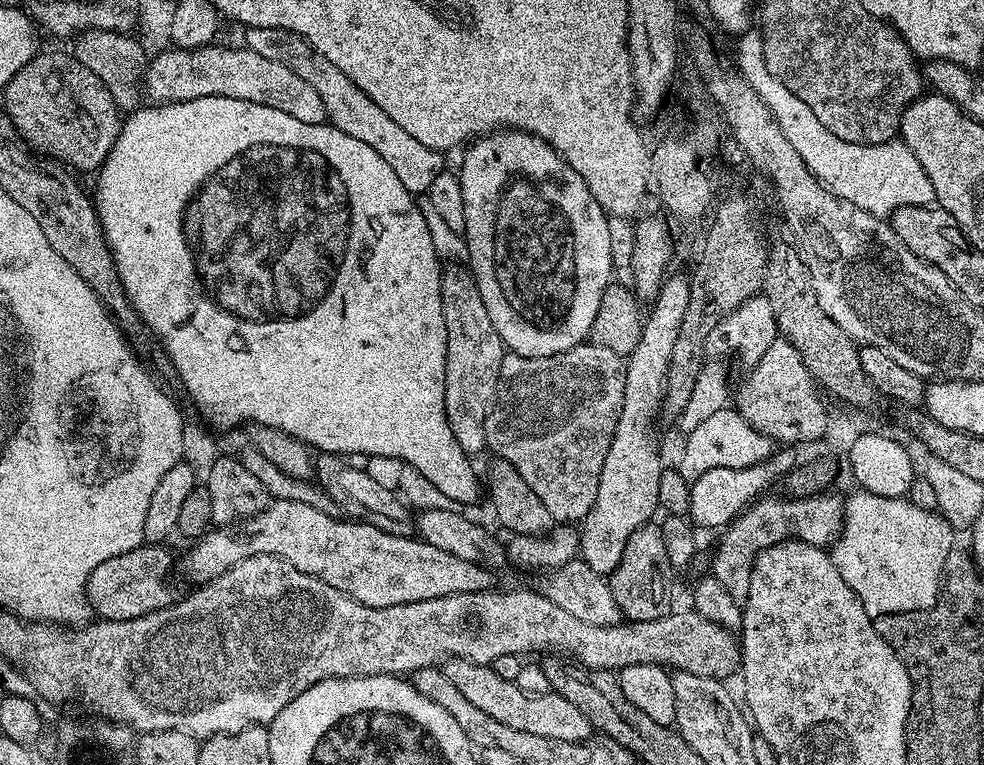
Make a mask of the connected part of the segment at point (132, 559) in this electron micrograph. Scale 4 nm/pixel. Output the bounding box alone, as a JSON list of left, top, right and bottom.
[84,542,173,620]

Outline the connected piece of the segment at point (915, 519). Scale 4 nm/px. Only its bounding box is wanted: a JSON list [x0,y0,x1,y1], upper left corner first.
[830,490,954,618]

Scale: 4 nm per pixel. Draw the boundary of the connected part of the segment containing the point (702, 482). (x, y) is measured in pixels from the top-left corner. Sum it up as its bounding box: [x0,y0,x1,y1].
[687,446,797,528]

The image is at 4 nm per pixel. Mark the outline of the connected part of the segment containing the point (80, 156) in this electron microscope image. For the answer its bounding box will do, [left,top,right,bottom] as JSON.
[2,51,122,173]

